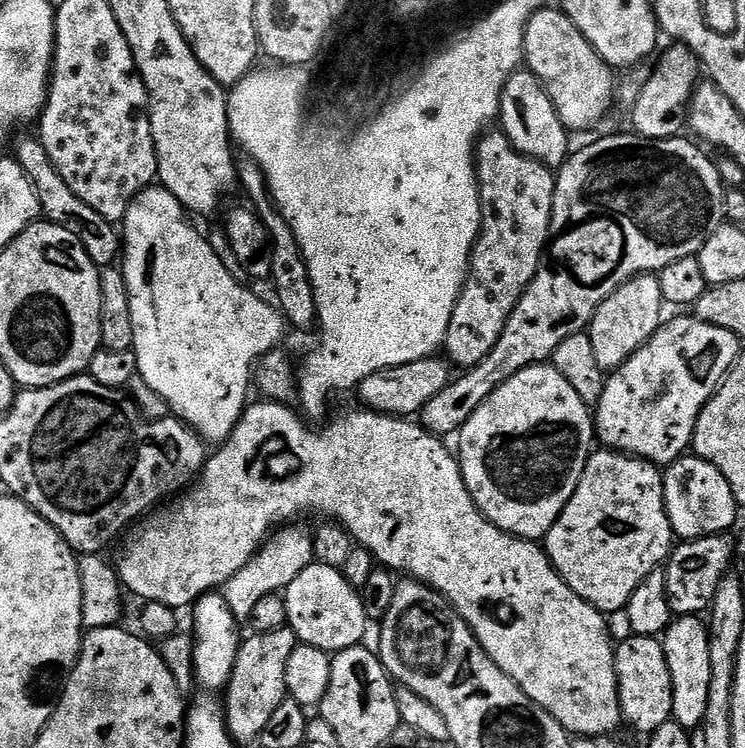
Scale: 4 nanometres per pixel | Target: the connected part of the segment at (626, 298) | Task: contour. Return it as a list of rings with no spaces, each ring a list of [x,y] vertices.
[[[652,274],[627,280],[614,294],[607,296],[592,315],[592,323],[586,329],[594,346],[594,358],[598,358],[598,366],[605,370],[615,370],[625,364],[660,327],[660,304],[664,303],[659,279]]]

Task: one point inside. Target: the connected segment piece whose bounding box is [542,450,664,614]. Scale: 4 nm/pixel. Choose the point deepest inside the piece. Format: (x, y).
(584, 544)

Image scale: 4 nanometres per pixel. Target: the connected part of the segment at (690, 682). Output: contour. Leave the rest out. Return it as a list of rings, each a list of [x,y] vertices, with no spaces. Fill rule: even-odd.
[[[699,615],[673,619],[662,636],[672,679],[672,715],[676,723],[689,730],[701,727],[707,714],[711,682],[710,642],[709,625]]]

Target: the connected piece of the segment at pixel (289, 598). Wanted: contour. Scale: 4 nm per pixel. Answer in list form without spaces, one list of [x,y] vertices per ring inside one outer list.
[[[312,562],[297,574],[282,595],[288,615],[287,627],[292,629],[297,641],[323,652],[335,654],[357,647],[363,641],[360,639],[364,631],[370,627],[361,593],[352,587],[339,568]]]

